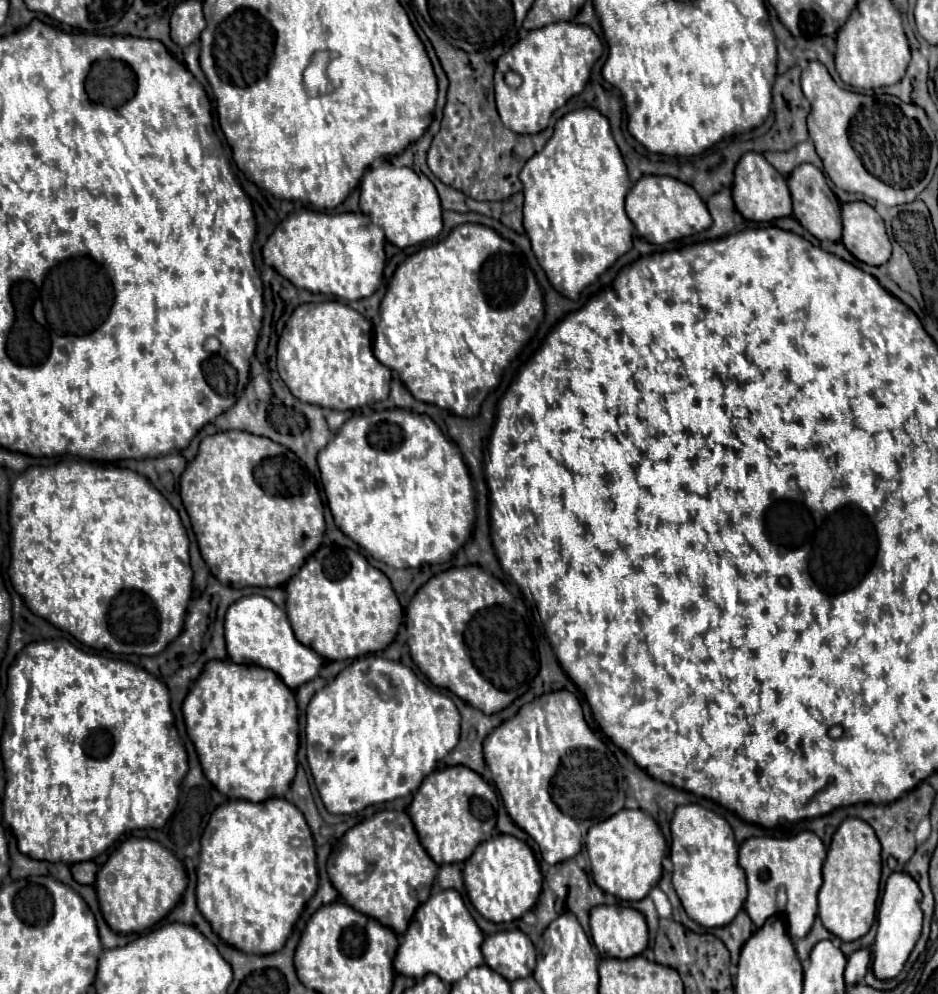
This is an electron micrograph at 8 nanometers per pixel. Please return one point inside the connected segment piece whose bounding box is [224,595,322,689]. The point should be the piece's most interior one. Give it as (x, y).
(257, 632)

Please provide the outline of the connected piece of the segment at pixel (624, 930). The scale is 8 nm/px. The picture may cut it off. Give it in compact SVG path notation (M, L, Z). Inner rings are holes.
M600 905L590 911L590 931L606 957L628 959L648 947L648 927L642 913L632 907Z

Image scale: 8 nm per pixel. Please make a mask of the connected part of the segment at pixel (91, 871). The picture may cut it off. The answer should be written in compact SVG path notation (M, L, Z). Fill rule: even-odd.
M84 861L84 863L76 863L70 867L72 869L72 877L76 883L82 883L82 885L94 885L96 881L96 863L94 861Z

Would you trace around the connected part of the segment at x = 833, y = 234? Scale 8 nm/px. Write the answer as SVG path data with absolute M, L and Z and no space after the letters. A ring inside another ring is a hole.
M800 165L788 177L788 187L792 193L792 203L794 203L794 219L798 219L800 225L820 241L834 241L834 243L840 241L842 237L840 201L828 187L824 173L814 165Z

